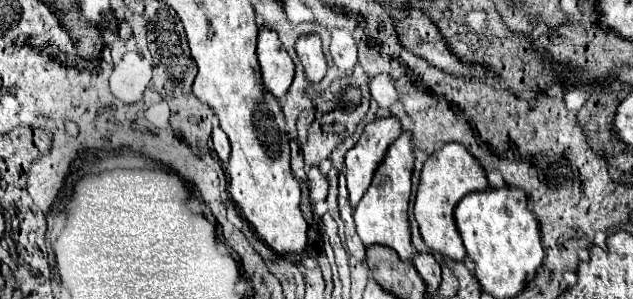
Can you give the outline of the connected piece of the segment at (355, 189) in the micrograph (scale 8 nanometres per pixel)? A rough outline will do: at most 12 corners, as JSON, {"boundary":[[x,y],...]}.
{"boundary":[[396,117],[374,119],[346,153],[350,205],[402,133]]}

